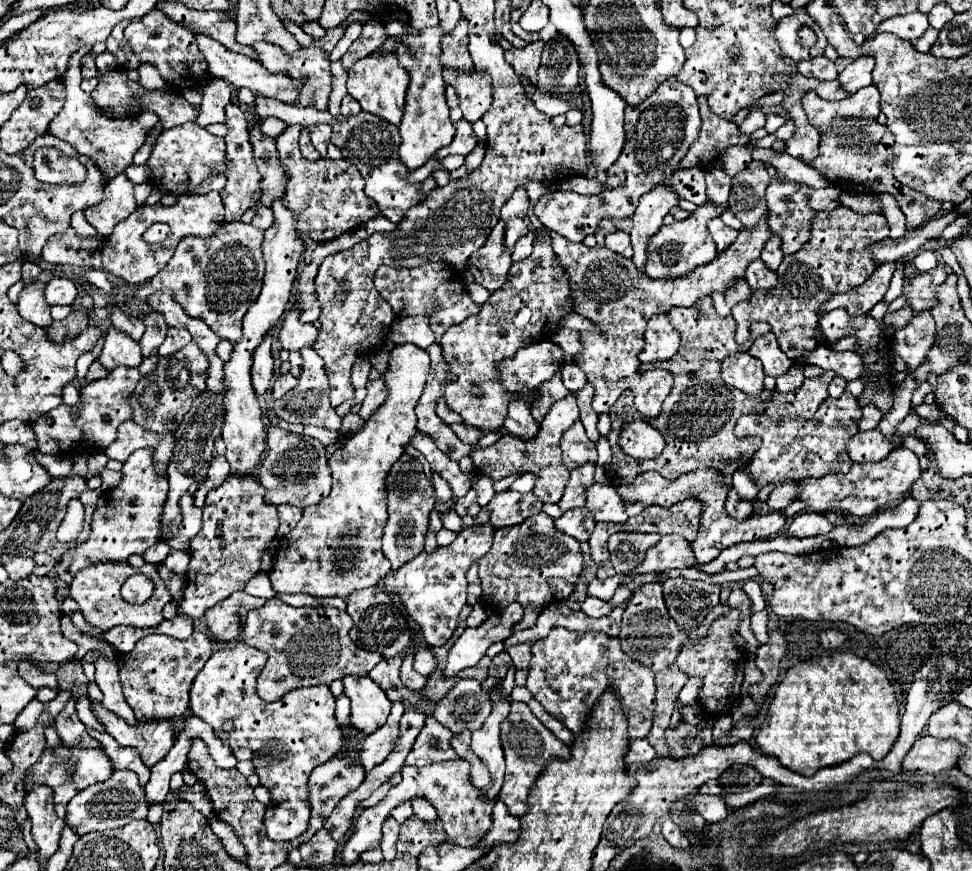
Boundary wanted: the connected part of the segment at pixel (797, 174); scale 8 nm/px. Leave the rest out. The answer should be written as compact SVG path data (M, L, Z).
M751 147L751 157L759 159L763 163L769 163L777 169L777 173L781 173L783 177L809 185L809 187L827 187L829 181L825 177L821 177L813 167L809 167L807 163L803 163L801 159L789 157L787 153L777 153L773 149L763 149L763 147Z

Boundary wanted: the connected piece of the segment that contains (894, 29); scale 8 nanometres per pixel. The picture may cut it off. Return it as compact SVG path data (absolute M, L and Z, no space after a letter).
M915 11L915 13L909 13L909 15L903 15L903 17L893 17L893 19L887 19L885 23L881 23L879 31L875 31L872 35L867 36L867 39L873 39L879 33L887 31L887 33L895 33L897 37L905 39L905 41L915 41L919 39L925 31L929 29L929 21L927 21L927 15Z

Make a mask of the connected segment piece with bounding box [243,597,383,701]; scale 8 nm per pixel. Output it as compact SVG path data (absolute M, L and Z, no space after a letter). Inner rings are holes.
M279 597L267 599L259 609L247 613L243 625L245 643L267 653L267 663L257 679L257 693L265 701L277 701L291 689L311 685L331 685L335 679L347 675L369 675L369 671L383 659L379 653L359 649L351 637L351 617L333 607L291 607ZM299 633L299 639L293 639Z

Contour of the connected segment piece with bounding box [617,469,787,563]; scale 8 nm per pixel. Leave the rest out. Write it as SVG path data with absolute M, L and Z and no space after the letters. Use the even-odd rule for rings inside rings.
M697 469L691 473L683 473L681 477L677 477L675 481L669 481L665 477L661 477L655 471L647 471L635 477L633 483L623 483L617 485L617 493L621 497L623 503L641 503L645 507L649 505L661 505L661 507L673 507L677 501L683 499L699 499L703 503L703 511L701 511L701 525L697 531L695 541L691 541L691 549L695 553L697 563L709 563L713 559L717 559L717 555L737 543L745 543L745 541L757 541L757 539L767 539L775 533L779 533L785 527L785 515L783 513L765 513L765 515L751 515L745 521L735 521L733 517L729 517L725 513L725 499L727 493L731 491L731 487L725 483L723 473L717 473L715 469Z

